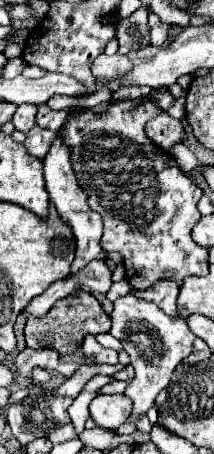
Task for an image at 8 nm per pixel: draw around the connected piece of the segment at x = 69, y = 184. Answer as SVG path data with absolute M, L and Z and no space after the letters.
M59 135L53 141L53 149L49 149L47 157L43 159L43 165L45 165L45 183L47 183L47 191L49 191L51 203L57 207L61 219L65 219L65 223L71 227L71 231L75 235L75 241L77 241L75 261L71 265L71 275L73 275L73 273L79 273L93 257L105 259L105 253L99 247L99 239L101 239L101 233L103 233L103 219L101 219L101 215L97 211L93 211L87 205L87 195L77 185L75 173L71 169L69 149L65 149L65 145L61 145L61 137Z

